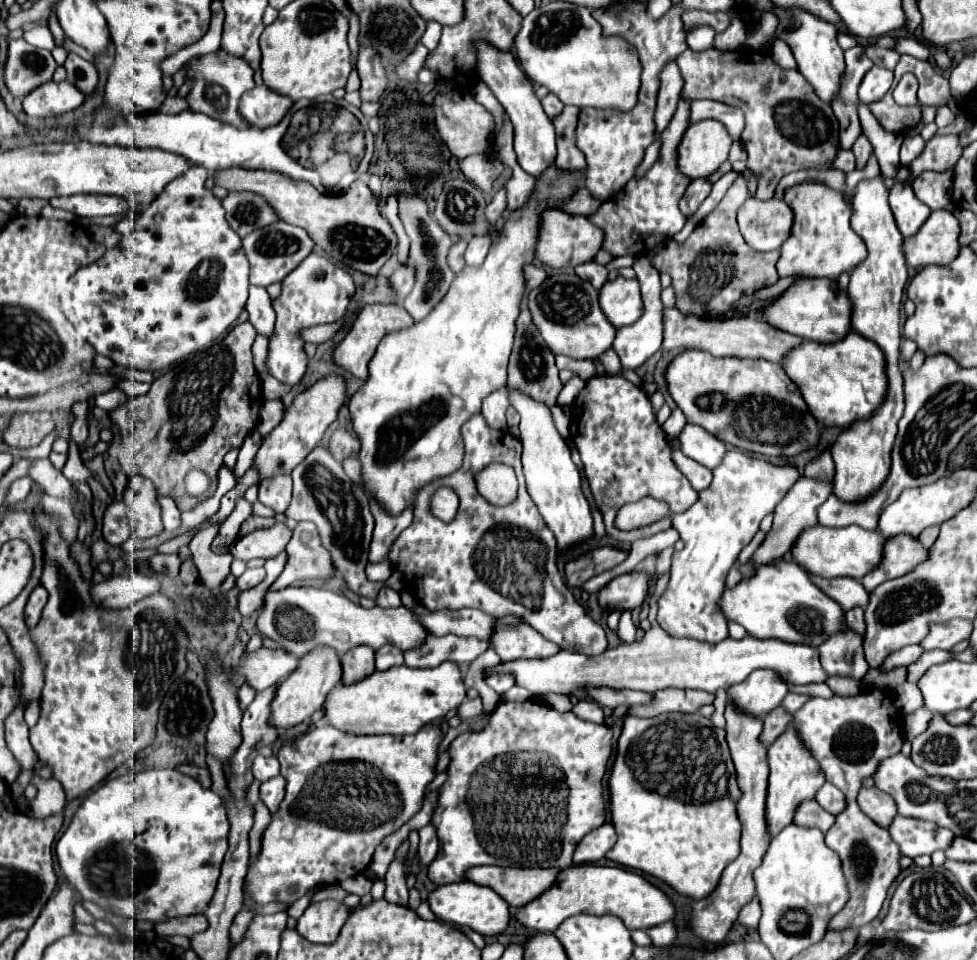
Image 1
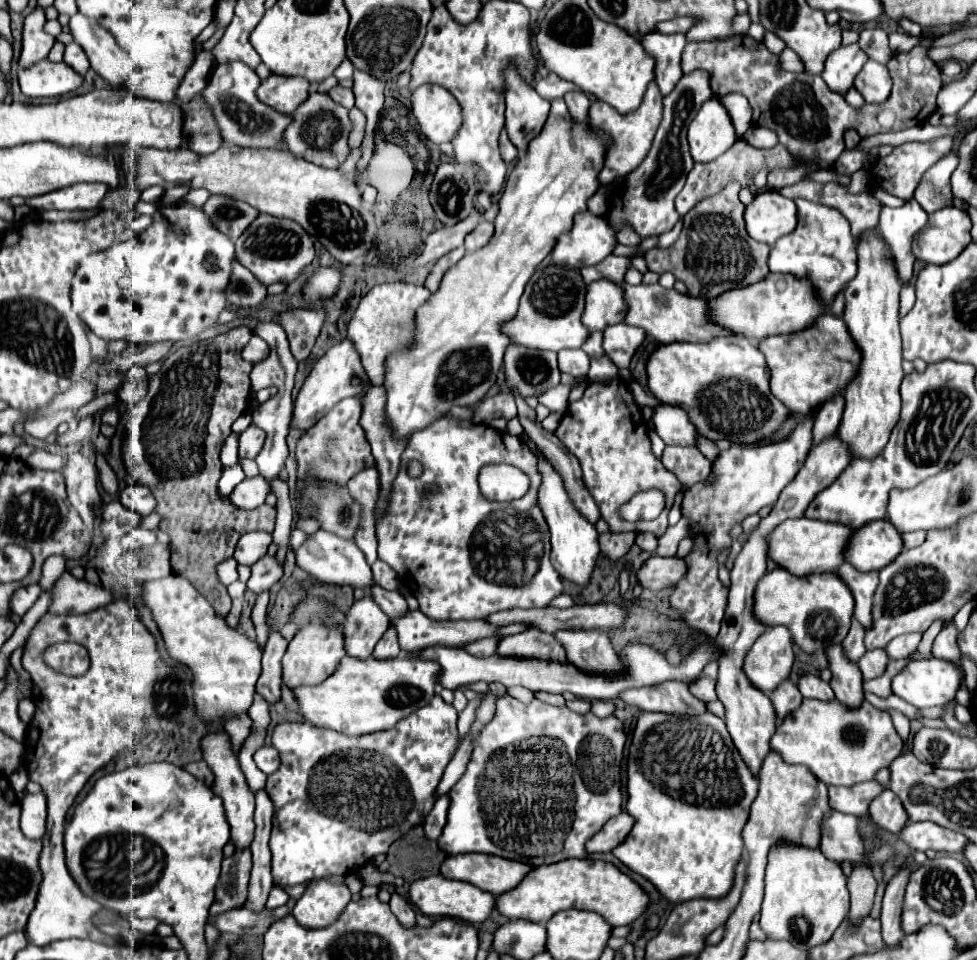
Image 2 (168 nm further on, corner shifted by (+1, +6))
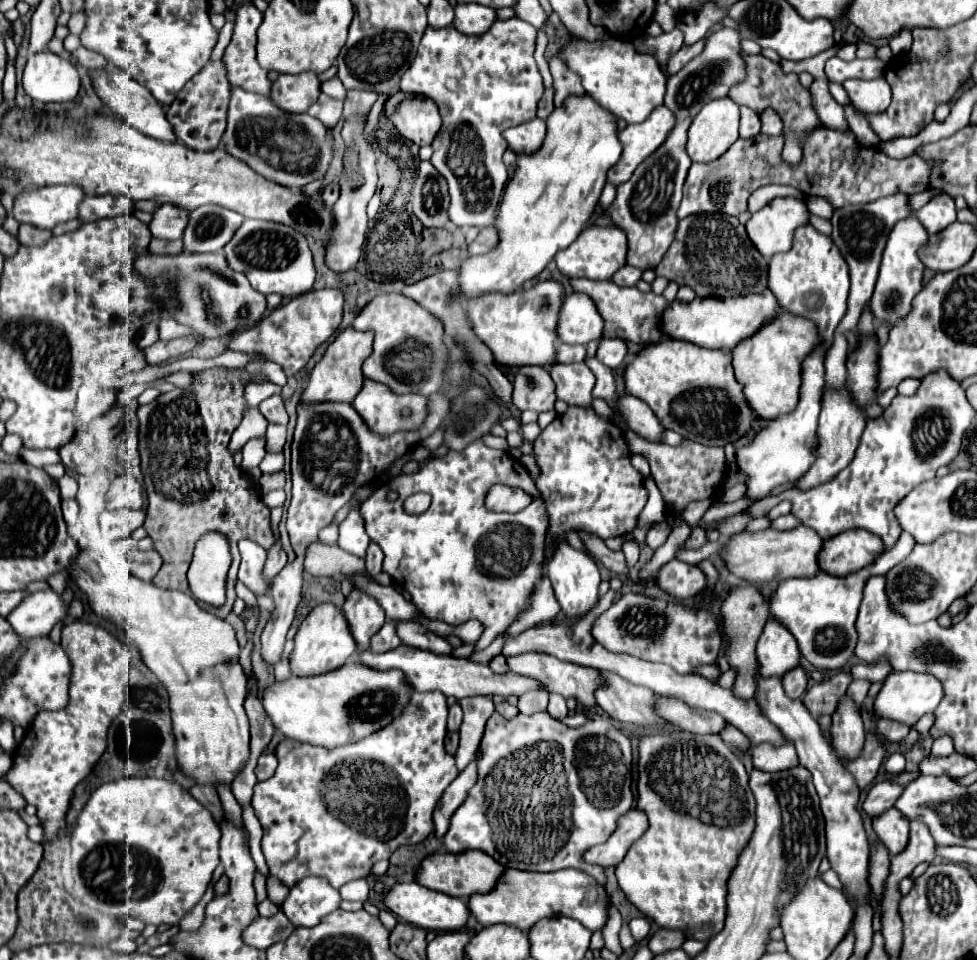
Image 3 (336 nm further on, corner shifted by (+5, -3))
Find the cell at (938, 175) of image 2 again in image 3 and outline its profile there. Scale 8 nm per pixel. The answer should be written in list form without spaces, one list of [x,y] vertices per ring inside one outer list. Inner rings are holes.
[[[936,194],[934,198],[928,200],[918,212],[916,218],[924,224],[928,234],[936,234],[944,230],[948,224],[956,220],[956,208],[954,208],[954,198],[948,198],[948,194]]]

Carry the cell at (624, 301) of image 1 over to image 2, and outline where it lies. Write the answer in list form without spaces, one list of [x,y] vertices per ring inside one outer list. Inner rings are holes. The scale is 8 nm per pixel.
[[[600,279],[588,285],[582,313],[588,331],[602,331],[610,325],[616,325],[624,321],[624,313],[626,313],[624,291],[616,283]]]

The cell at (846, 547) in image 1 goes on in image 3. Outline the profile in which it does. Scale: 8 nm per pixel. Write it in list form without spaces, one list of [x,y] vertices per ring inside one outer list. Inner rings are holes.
[[[796,526],[792,530],[762,530],[762,532],[740,532],[734,534],[726,544],[726,554],[722,552],[728,570],[744,582],[782,582],[786,578],[812,578],[820,572],[818,554],[824,546],[824,540],[806,526]]]

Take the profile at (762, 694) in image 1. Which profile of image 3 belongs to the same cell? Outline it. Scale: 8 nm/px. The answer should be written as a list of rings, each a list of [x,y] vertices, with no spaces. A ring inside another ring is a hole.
[[[770,620],[764,626],[764,634],[756,644],[758,656],[758,672],[762,678],[778,676],[782,678],[786,672],[794,670],[800,660],[800,652],[794,636],[778,622]]]

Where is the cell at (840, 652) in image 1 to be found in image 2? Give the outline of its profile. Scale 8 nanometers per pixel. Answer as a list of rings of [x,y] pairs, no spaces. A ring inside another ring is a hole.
[[[840,645],[828,647],[826,653],[830,659],[830,669],[834,673],[830,685],[836,693],[836,699],[850,709],[856,709],[864,701],[864,691],[862,691],[864,679],[862,679],[858,665],[854,665],[852,661],[846,659]]]

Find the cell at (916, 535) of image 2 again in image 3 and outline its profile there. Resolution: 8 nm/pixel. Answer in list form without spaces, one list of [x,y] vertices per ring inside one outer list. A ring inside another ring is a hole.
[[[906,532],[900,534],[896,546],[884,552],[868,570],[860,570],[860,574],[848,574],[844,578],[836,578],[830,574],[816,574],[816,578],[792,578],[778,584],[774,594],[770,596],[770,616],[788,628],[788,632],[796,638],[800,654],[818,670],[836,670],[850,662],[856,646],[856,616],[862,600],[862,588],[870,574],[886,574],[892,566],[900,564],[914,548],[914,538]]]

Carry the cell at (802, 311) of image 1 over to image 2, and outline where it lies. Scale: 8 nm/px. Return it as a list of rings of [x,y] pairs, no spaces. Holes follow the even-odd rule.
[[[770,273],[764,281],[708,299],[708,319],[712,323],[720,323],[730,333],[756,341],[770,335],[796,333],[800,329],[806,329],[806,325],[810,325],[822,313],[824,305],[820,305],[820,301],[816,299],[812,285],[808,285],[808,281],[798,281],[782,273]]]

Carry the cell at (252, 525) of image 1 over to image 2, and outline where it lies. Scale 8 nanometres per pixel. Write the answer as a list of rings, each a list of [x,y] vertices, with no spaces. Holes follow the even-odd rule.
[[[234,327],[228,333],[222,333],[214,339],[192,341],[182,345],[166,357],[162,369],[150,377],[148,395],[130,407],[128,421],[128,439],[126,439],[126,465],[132,477],[148,485],[158,505],[156,511],[162,515],[158,525],[160,531],[170,535],[170,565],[172,573],[188,579],[214,607],[220,617],[226,617],[230,611],[230,595],[216,575],[216,565],[232,557],[238,539],[250,531],[274,531],[276,509],[270,505],[260,505],[256,509],[244,511],[238,509],[230,497],[218,493],[218,481],[222,477],[224,465],[220,461],[220,449],[226,437],[232,433],[232,423],[246,413],[250,399],[250,371],[253,364],[240,357],[242,347],[250,341],[252,331],[248,327]]]

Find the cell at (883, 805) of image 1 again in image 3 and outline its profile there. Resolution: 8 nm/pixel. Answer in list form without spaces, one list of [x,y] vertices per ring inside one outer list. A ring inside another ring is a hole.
[[[890,808],[884,814],[872,818],[872,826],[874,826],[874,832],[878,834],[880,842],[888,848],[890,854],[898,854],[908,844],[910,822],[896,808]]]

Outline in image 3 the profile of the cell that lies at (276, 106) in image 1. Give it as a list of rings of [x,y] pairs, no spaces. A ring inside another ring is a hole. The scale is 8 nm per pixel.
[[[296,74],[296,76],[278,76],[278,80],[272,84],[270,98],[272,102],[292,114],[306,112],[316,98],[320,96],[320,82],[316,74]]]

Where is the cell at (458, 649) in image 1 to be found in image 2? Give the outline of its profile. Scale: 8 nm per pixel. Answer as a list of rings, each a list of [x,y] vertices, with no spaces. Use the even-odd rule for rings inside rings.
[[[484,639],[484,641],[474,641],[470,645],[466,645],[464,649],[476,657],[486,657],[486,655],[494,655],[498,647],[496,639]]]

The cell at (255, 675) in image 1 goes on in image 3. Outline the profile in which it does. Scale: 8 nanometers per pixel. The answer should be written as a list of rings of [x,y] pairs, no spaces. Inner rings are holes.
[[[76,558],[70,564],[70,576],[76,586],[88,598],[90,608],[116,624],[120,624],[130,640],[138,646],[144,664],[152,674],[156,674],[168,694],[170,694],[170,710],[172,710],[172,726],[176,734],[176,758],[182,772],[194,778],[198,784],[216,784],[216,782],[232,782],[234,774],[240,772],[240,766],[248,760],[248,716],[244,712],[246,698],[246,674],[240,666],[240,646],[234,636],[234,628],[206,612],[198,606],[198,602],[180,590],[158,588],[152,582],[144,582],[136,578],[126,564],[110,564],[94,558]]]

